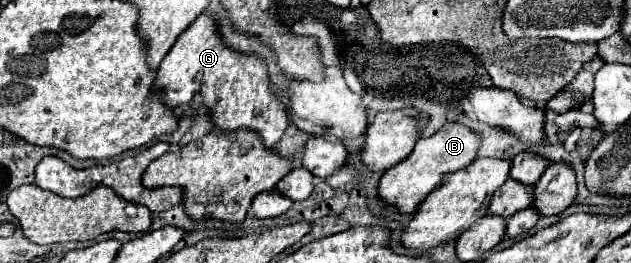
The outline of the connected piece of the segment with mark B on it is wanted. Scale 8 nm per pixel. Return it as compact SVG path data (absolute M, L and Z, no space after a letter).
M446 123L432 137L420 139L414 151L404 161L386 169L378 185L378 195L384 199L384 203L396 205L402 213L412 213L424 201L424 197L436 185L440 185L442 175L458 171L476 159L480 143L482 143L480 133L476 133L474 129L460 123Z

